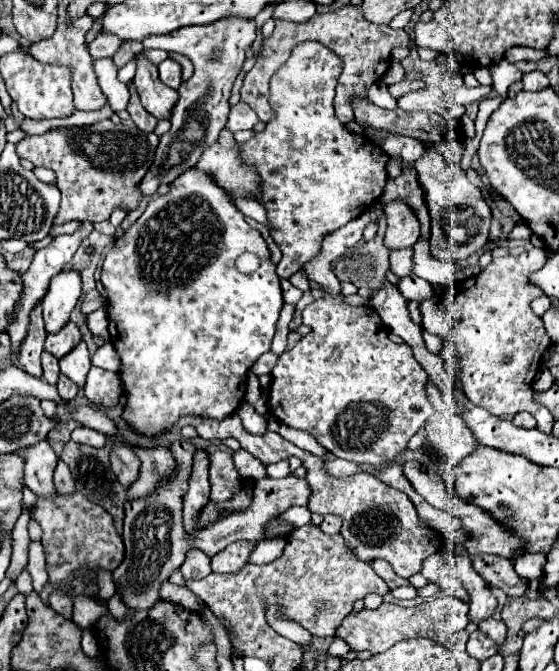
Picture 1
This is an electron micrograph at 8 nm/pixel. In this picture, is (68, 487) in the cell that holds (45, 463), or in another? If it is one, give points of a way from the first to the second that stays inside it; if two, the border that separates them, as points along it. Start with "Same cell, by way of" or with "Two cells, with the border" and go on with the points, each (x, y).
Two cells, with the border (57, 493), (53, 477), (59, 460)

